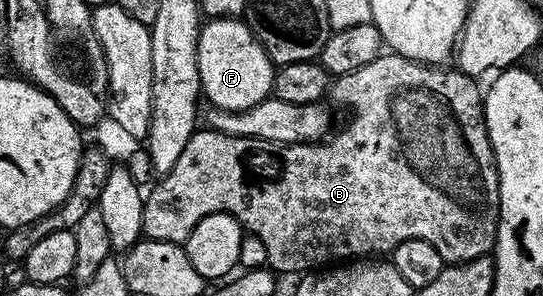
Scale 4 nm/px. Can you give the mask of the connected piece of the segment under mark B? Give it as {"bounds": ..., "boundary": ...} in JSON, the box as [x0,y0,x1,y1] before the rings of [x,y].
{"bounds":[142,51,500,275],"boundary":[[[384,51],[378,59],[374,59],[374,63],[366,63],[366,67],[358,67],[358,71],[339,74],[334,81],[334,93],[336,89],[337,95],[342,100],[352,104],[352,118],[340,134],[337,132],[331,139],[319,143],[279,145],[273,141],[235,137],[220,133],[217,129],[201,128],[193,133],[190,143],[186,143],[186,151],[182,151],[178,163],[174,163],[174,167],[170,167],[170,171],[157,180],[160,182],[152,190],[147,190],[142,219],[143,236],[150,241],[165,241],[178,245],[187,242],[190,231],[194,231],[194,227],[198,227],[198,223],[206,219],[206,215],[228,213],[247,232],[258,235],[258,239],[266,243],[268,265],[280,275],[281,273],[303,275],[309,271],[319,270],[324,267],[320,265],[326,264],[327,261],[344,263],[349,259],[372,259],[377,256],[375,253],[388,255],[395,245],[406,239],[426,239],[426,243],[430,243],[430,247],[435,247],[438,255],[442,255],[446,263],[459,263],[489,256],[496,248],[496,228],[500,222],[500,172],[496,170],[496,156],[484,122],[484,93],[477,78],[470,76],[469,73],[460,72],[459,68],[448,68],[425,65],[422,61]]]}

